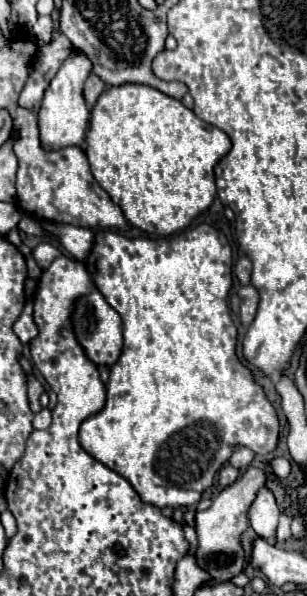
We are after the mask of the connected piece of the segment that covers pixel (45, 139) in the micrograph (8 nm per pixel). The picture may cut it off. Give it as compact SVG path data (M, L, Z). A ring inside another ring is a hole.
M72 52L66 62L60 66L58 74L50 82L50 86L44 92L44 98L40 102L38 110L38 128L40 128L40 144L44 150L60 150L66 146L78 146L88 130L88 106L82 96L82 84L90 76L90 60L86 56Z

